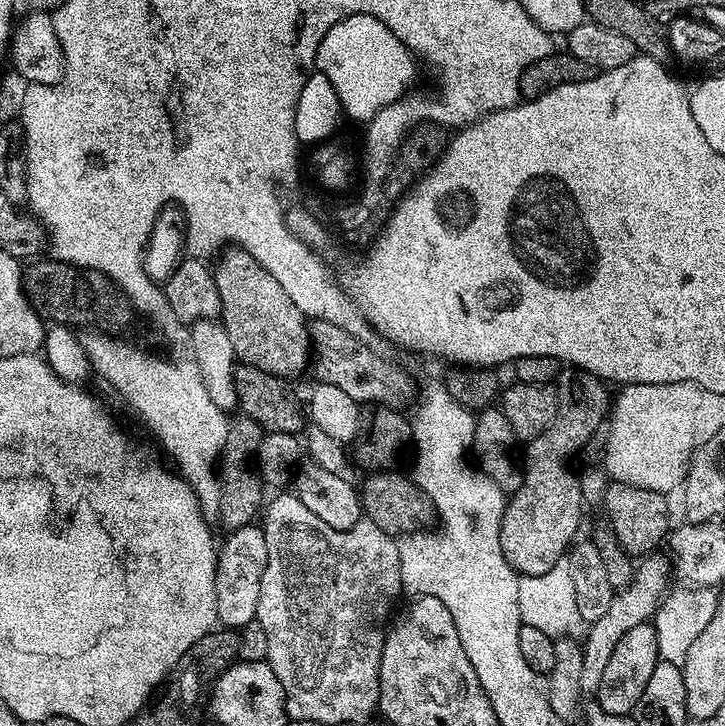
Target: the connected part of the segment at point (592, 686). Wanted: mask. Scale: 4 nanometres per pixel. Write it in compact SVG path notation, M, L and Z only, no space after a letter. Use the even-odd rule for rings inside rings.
M648 554L635 565L632 584L628 588L617 591L610 602L610 610L598 618L598 622L587 625L586 635L582 640L582 690L584 698L595 697L598 686L602 682L602 673L606 670L606 665L610 663L610 658L614 654L614 646L618 646L618 641L626 635L629 630L634 630L634 626L647 624L653 618L656 607L660 604L660 599L665 599L669 591L668 576L670 580L670 560L660 557L660 554Z

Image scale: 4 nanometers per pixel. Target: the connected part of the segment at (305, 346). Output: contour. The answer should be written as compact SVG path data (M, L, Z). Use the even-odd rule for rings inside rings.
M228 246L219 253L220 261L214 264L212 277L218 286L220 299L220 315L226 334L230 336L230 346L234 346L234 354L241 364L249 364L258 370L266 370L281 378L296 376L304 367L309 367L312 342L308 338L308 324L302 310L294 302L290 302L290 294L282 290L268 271L260 265L246 250Z

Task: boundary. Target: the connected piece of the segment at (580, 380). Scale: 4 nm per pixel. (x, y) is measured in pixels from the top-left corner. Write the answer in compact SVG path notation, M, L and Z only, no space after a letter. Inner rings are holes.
M571 366L565 367L560 373L559 380L555 381L554 387L556 390L554 422L550 422L550 426L540 437L526 444L528 453L525 456L523 453L522 456L524 470L522 486L517 492L511 493L510 499L504 505L504 517L500 531L502 554L506 554L506 562L510 562L512 569L520 576L546 574L546 570L561 563L562 557L577 539L576 531L580 528L580 515L586 511L586 508L580 489L580 477L577 469L572 469L572 459L591 442L592 435L599 430L600 423L602 423L602 428L610 412L609 385L592 372Z

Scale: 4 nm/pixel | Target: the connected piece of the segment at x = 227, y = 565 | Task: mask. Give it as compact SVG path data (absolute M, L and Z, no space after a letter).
M255 523L233 528L216 557L216 619L225 629L239 630L255 620L258 594L262 594L262 574L266 570L266 538L263 527Z

